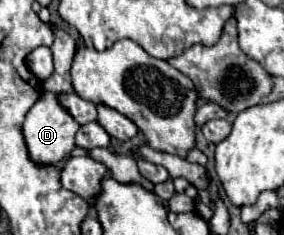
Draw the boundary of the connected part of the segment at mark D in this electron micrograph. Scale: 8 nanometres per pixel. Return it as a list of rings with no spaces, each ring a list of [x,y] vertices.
[[[43,93],[37,99],[37,103],[29,109],[25,123],[23,123],[23,135],[25,135],[27,147],[29,147],[31,159],[37,163],[53,163],[53,165],[59,163],[75,147],[77,129],[79,129],[77,121],[73,121],[73,117],[69,117],[69,111],[59,103],[59,95]]]

